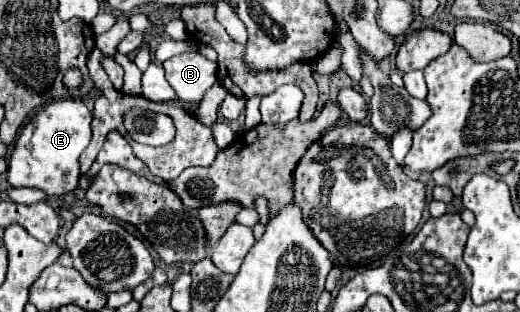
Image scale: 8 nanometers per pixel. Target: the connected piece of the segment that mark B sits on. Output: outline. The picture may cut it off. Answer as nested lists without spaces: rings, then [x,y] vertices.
[[[199,50],[183,52],[163,62],[169,86],[181,100],[199,102],[207,88],[217,82],[217,66],[209,62]]]

